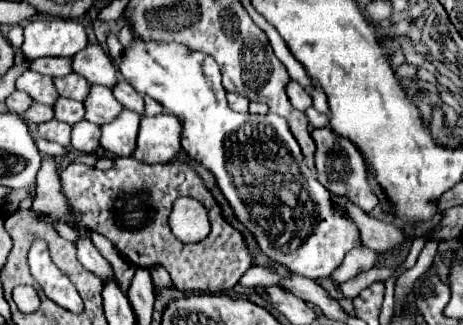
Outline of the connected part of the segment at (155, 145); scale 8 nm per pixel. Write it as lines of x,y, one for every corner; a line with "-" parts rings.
171,114
143,116
133,158
145,164
171,162
181,150
181,124

